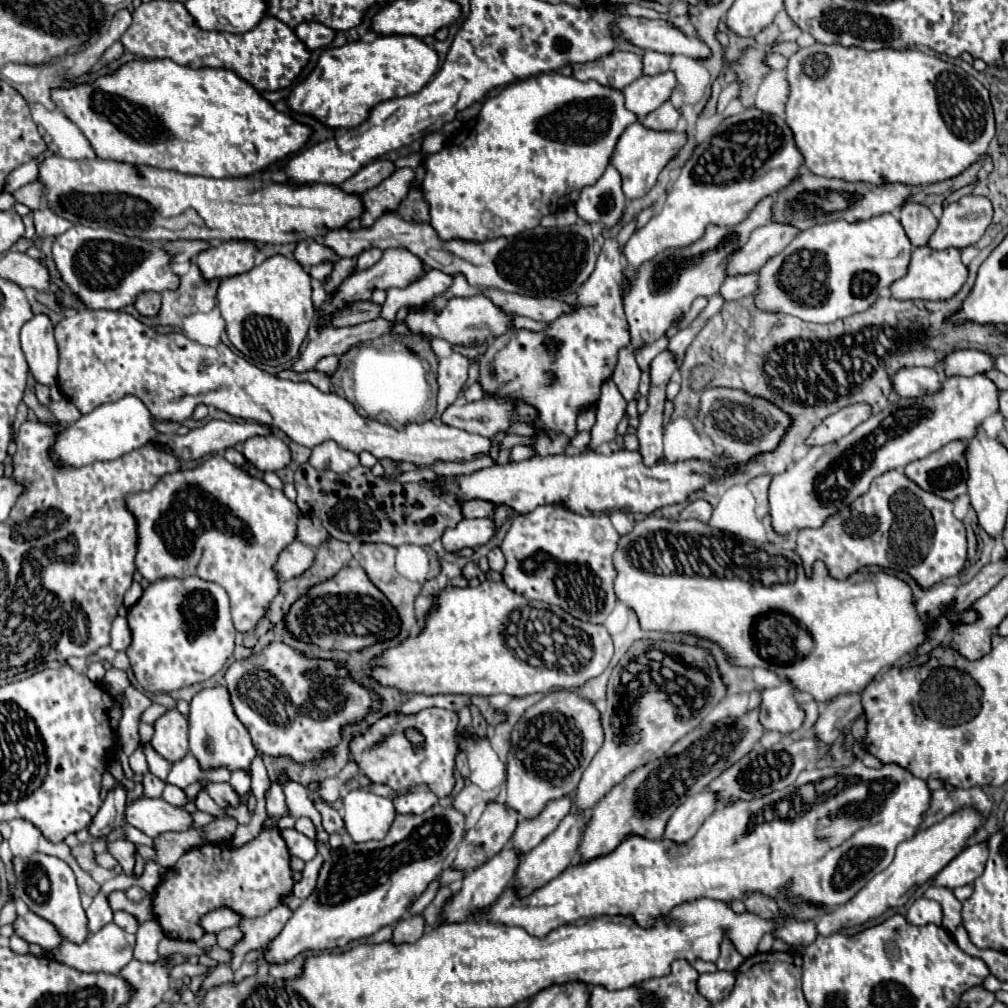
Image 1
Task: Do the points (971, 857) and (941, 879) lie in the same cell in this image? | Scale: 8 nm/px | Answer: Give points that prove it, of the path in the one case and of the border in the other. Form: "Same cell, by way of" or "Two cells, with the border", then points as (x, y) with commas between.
Same cell, by way of (955, 865)

